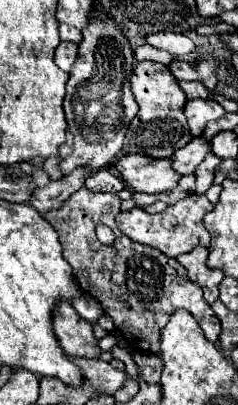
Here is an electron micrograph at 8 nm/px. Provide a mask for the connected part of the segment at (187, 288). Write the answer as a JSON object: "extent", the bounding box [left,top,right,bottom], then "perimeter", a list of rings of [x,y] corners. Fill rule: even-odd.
{"extent":[45,188,207,354],"perimeter":[[[81,188],[67,202],[63,202],[61,208],[49,210],[45,218],[59,230],[63,256],[71,264],[83,292],[91,294],[103,304],[105,314],[113,318],[119,334],[131,348],[159,354],[159,338],[171,314],[177,308],[199,312],[207,304],[203,300],[201,288],[185,274],[179,274],[183,266],[175,258],[165,256],[151,246],[137,244],[125,234],[117,234],[111,246],[95,240],[97,224],[107,224],[111,228],[115,226],[119,206],[121,198],[117,194],[97,194]]]}

